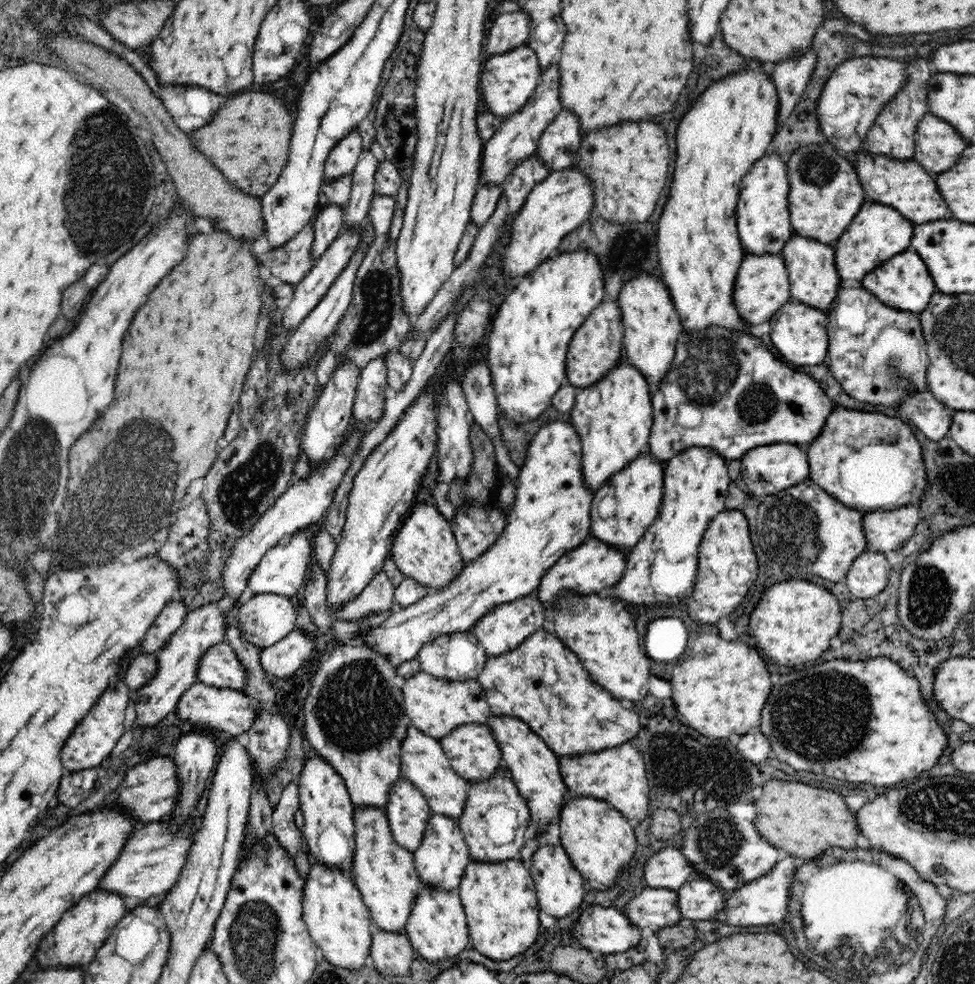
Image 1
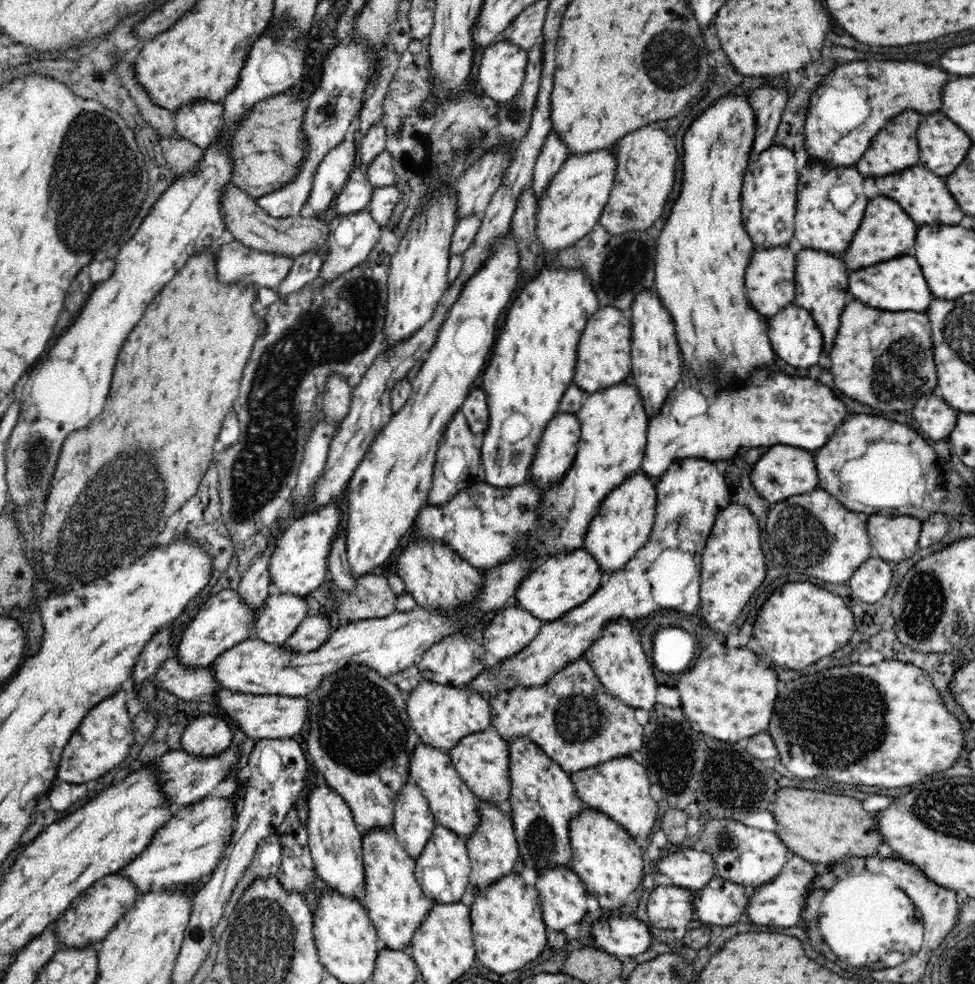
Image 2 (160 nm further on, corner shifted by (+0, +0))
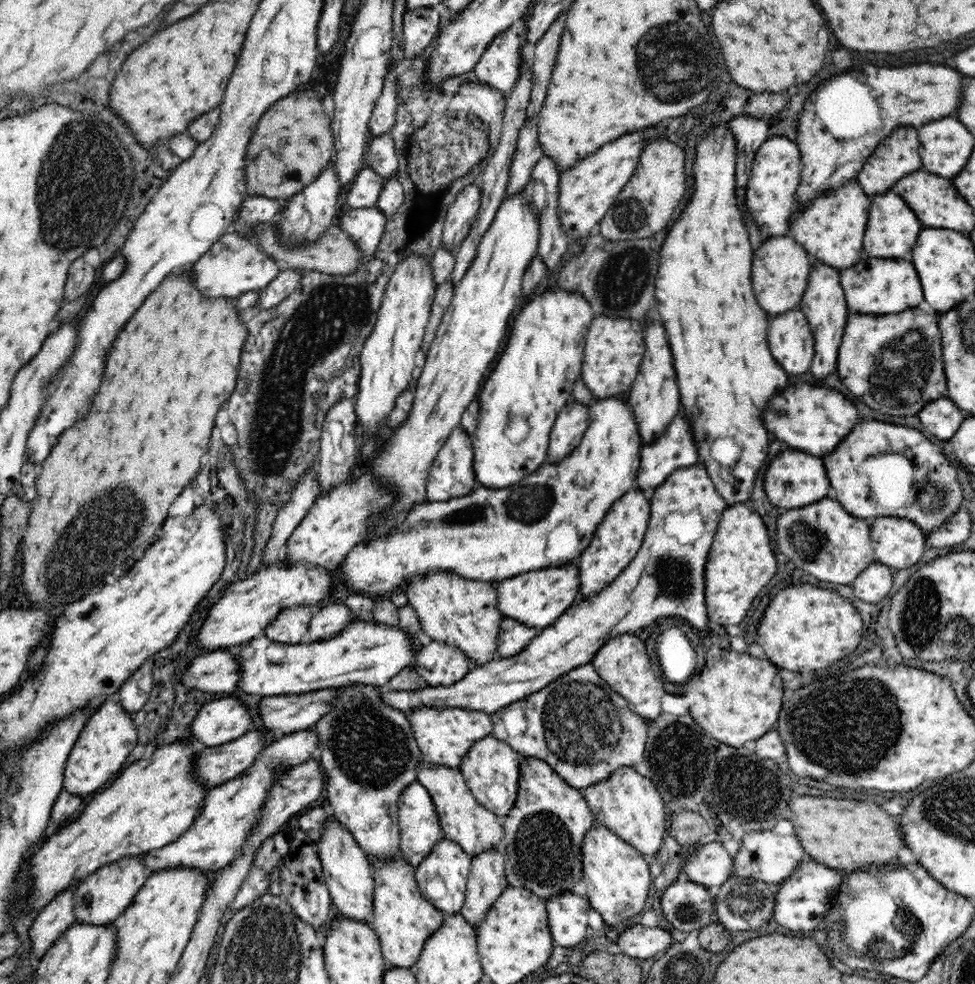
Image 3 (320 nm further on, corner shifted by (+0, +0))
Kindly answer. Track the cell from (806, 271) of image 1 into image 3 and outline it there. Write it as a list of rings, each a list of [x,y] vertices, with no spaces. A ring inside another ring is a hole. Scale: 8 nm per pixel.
[[[813,260],[813,266],[810,268],[808,286],[802,296],[798,306],[805,314],[810,328],[813,330],[815,340],[815,352],[809,368],[809,373],[813,378],[824,380],[826,376],[835,375],[836,360],[838,360],[838,350],[842,342],[846,320],[850,314],[845,292],[839,279],[840,269],[828,266],[820,261]]]

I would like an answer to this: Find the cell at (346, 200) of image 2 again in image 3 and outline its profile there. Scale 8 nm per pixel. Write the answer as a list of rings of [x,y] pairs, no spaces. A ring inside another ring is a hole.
[[[364,166],[346,190],[345,209],[377,207],[385,181],[374,169]]]

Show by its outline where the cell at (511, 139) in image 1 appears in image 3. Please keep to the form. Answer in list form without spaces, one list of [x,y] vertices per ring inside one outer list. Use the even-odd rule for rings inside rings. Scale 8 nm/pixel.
[[[468,184],[448,208],[440,245],[456,254],[461,242],[468,236],[480,206],[482,206],[481,188]]]

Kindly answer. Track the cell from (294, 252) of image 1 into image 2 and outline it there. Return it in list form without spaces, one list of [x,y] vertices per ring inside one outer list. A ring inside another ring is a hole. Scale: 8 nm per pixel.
[[[233,239],[216,252],[218,280],[276,289],[290,272],[293,260],[291,256],[260,252]]]

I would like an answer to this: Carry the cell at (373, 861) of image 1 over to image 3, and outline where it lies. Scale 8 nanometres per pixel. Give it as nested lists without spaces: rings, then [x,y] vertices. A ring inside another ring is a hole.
[[[386,858],[371,860],[374,869],[374,894],[371,925],[378,935],[381,951],[389,966],[410,968],[418,962],[422,946],[434,930],[445,921],[446,915],[423,897],[415,879],[416,867],[406,858]]]

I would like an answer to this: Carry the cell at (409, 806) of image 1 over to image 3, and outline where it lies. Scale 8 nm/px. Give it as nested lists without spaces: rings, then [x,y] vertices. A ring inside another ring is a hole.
[[[417,780],[409,784],[400,797],[398,806],[400,844],[399,849],[406,860],[417,867],[430,850],[436,846],[438,840],[445,838],[438,813],[436,812],[432,797],[426,787]]]

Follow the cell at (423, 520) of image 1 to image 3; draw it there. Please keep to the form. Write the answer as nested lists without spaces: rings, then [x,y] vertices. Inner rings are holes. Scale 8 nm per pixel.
[[[435,571],[430,575],[413,577],[406,584],[404,590],[410,607],[416,611],[426,641],[445,642],[448,646],[457,647],[476,667],[503,658],[496,648],[498,648],[498,630],[504,616],[498,610],[497,591],[492,584],[473,579],[464,579],[450,573],[450,571]]]

